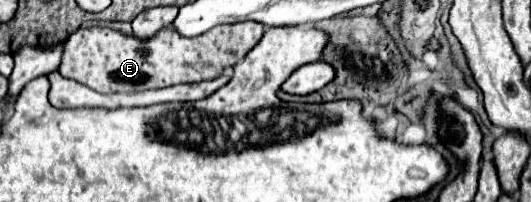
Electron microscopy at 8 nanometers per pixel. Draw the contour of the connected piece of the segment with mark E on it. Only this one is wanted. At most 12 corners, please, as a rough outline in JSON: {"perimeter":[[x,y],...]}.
{"perimeter":[[265,25],[139,39],[77,29],[59,73],[97,93],[199,83],[235,67]]}

